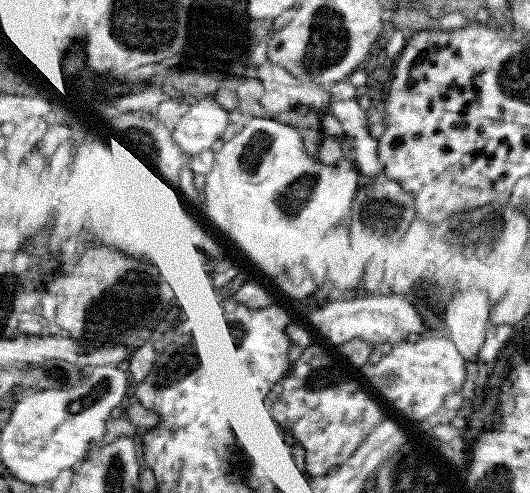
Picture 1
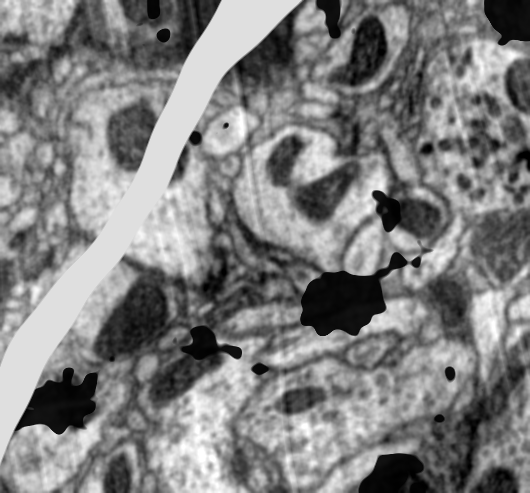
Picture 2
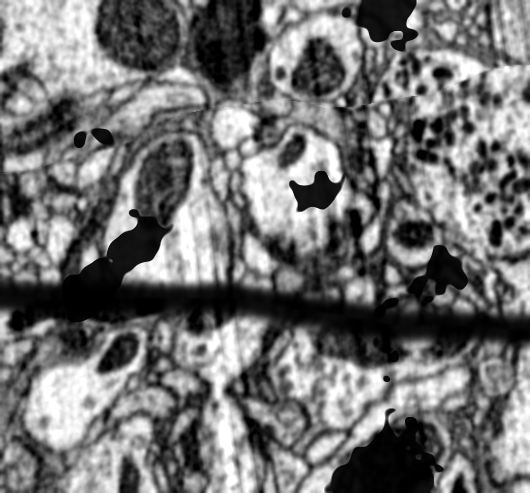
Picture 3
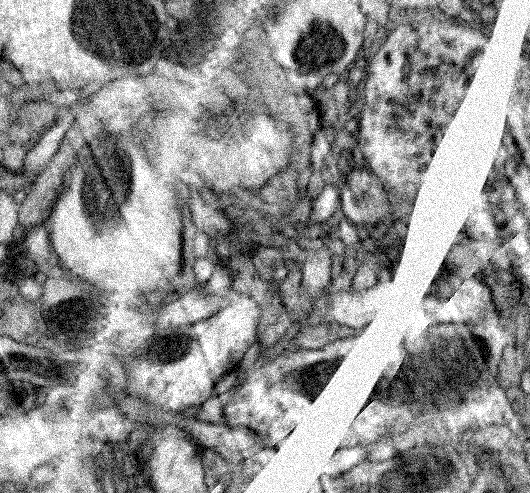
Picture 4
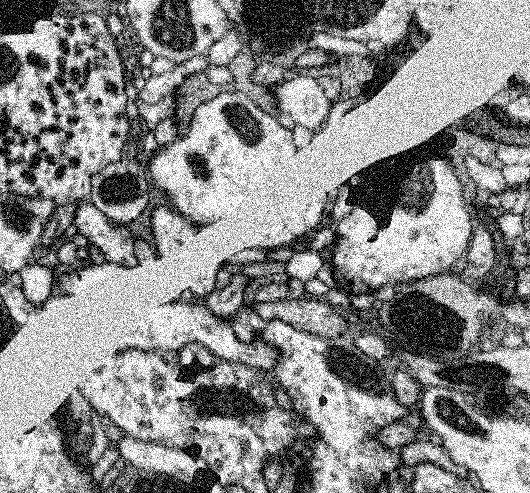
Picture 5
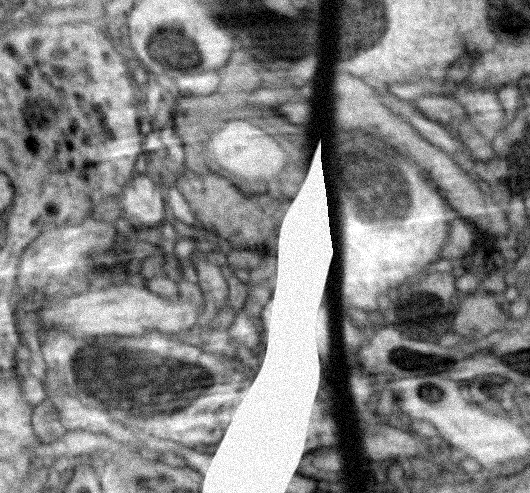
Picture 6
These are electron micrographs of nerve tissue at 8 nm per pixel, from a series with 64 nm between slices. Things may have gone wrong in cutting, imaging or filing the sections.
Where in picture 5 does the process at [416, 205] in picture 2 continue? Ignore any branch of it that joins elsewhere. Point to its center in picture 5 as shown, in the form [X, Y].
[119, 191]

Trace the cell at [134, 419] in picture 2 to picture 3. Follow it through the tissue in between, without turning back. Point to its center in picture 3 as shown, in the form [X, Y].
[184, 385]

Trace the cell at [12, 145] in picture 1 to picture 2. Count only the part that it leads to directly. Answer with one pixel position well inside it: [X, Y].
[12, 156]

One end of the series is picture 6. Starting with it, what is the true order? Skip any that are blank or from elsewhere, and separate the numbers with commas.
6, 4, 3, 5, 1, 2

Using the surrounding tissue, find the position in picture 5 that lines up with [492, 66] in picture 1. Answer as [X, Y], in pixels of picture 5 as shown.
[27, 57]

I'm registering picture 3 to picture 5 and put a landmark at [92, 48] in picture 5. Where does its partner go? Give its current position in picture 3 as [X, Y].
[403, 86]

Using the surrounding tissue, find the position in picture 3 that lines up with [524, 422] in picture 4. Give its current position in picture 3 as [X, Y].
[501, 391]

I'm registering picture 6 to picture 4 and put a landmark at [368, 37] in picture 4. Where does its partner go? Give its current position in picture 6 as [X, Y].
[124, 35]

